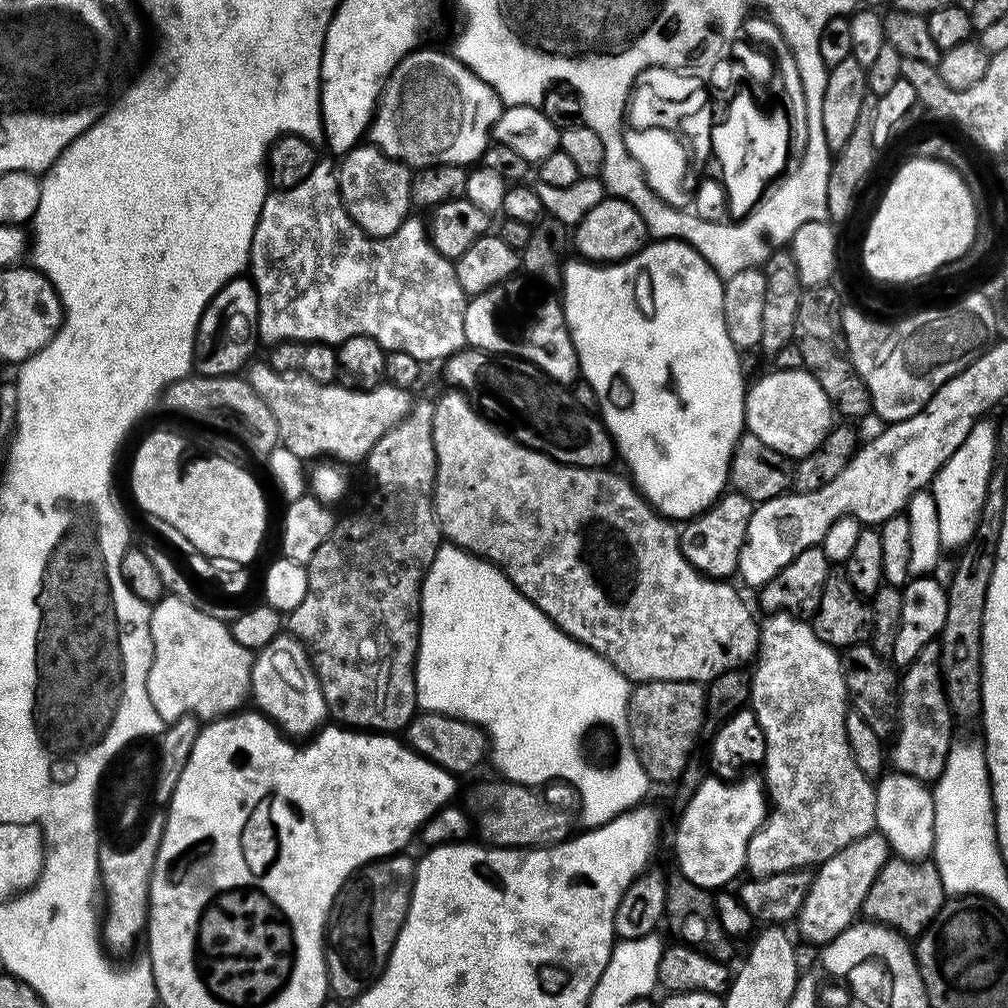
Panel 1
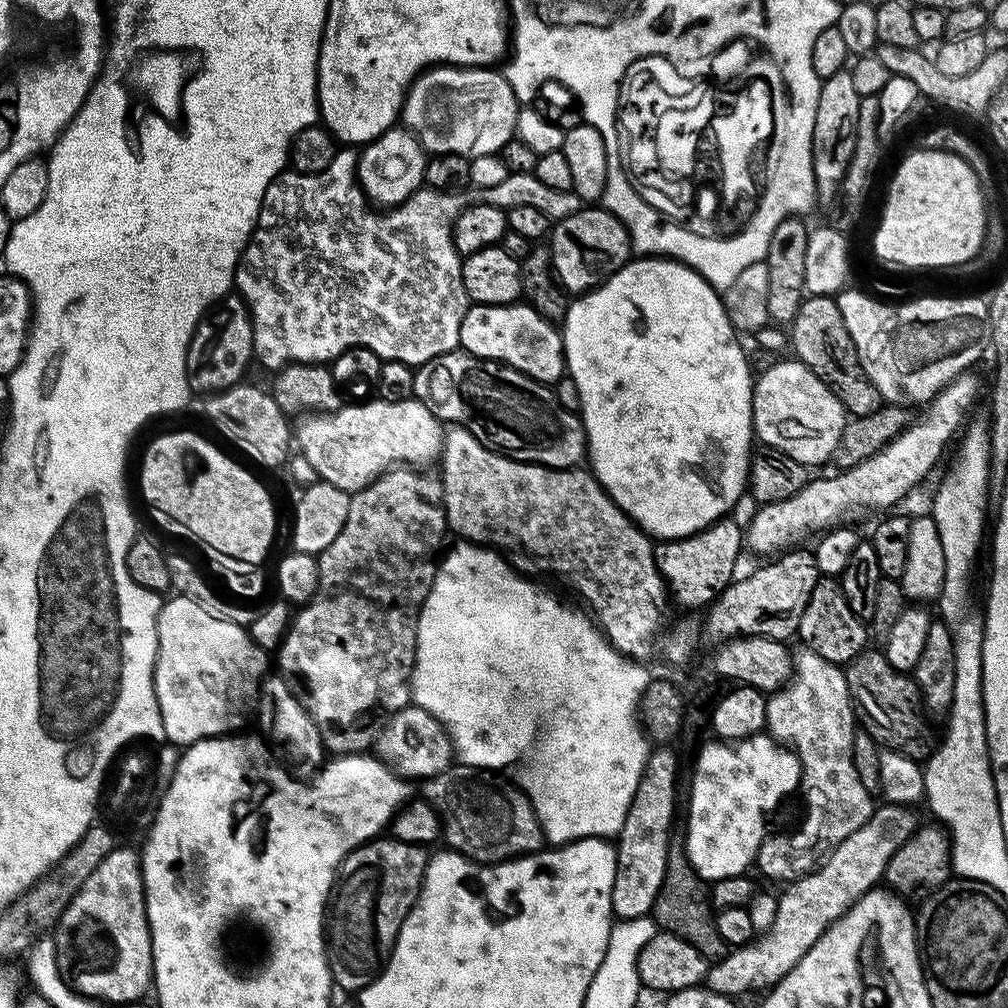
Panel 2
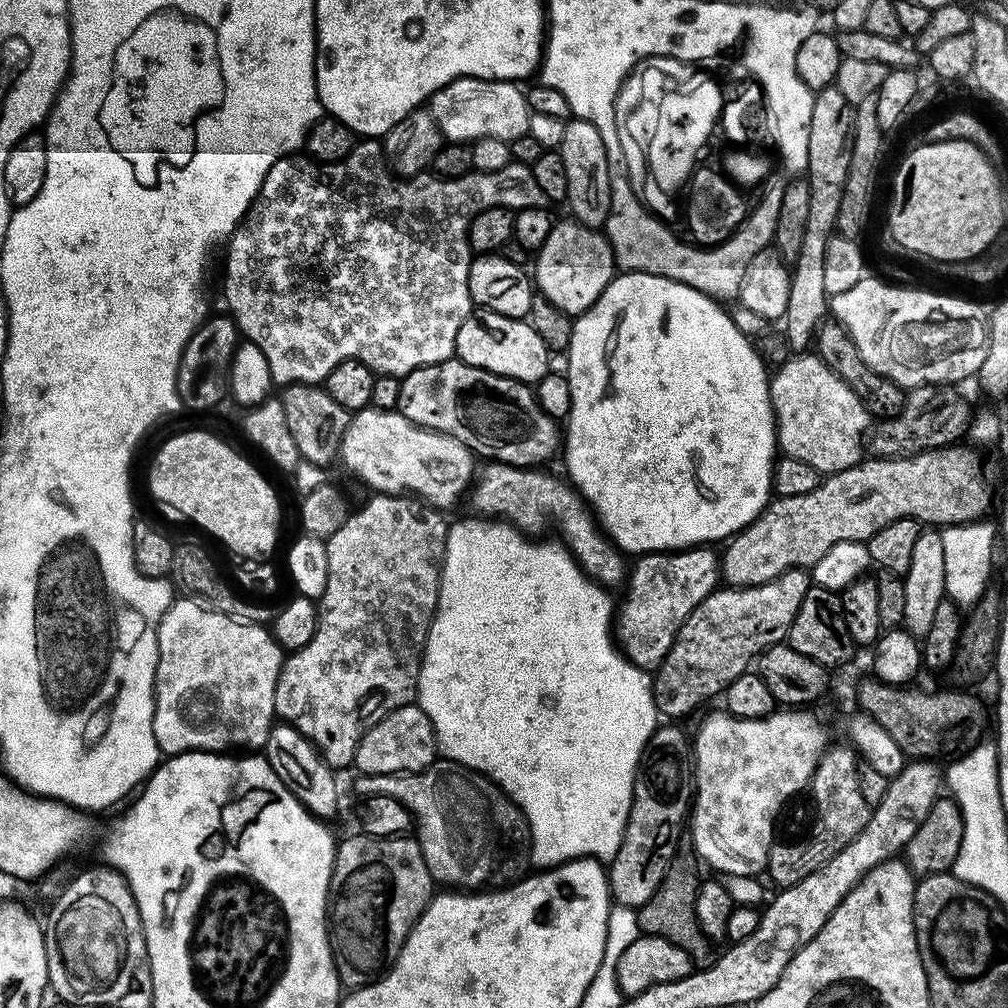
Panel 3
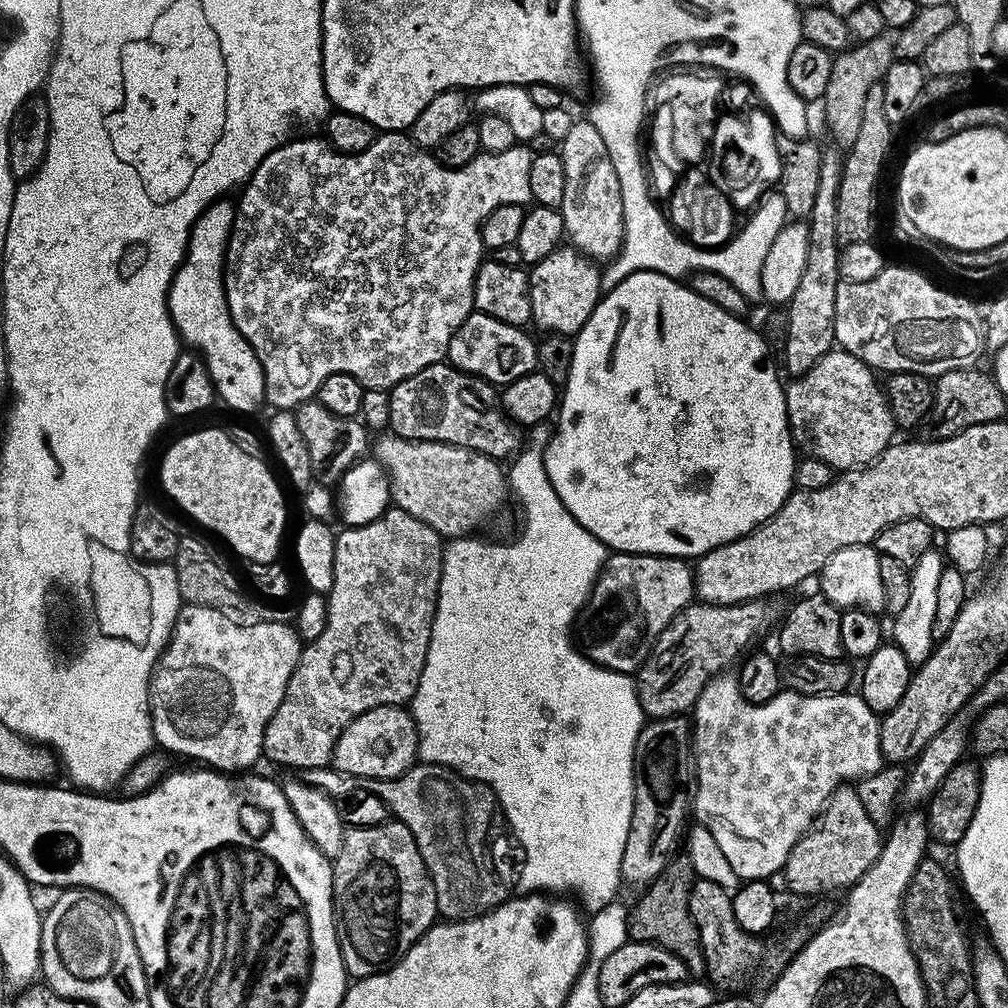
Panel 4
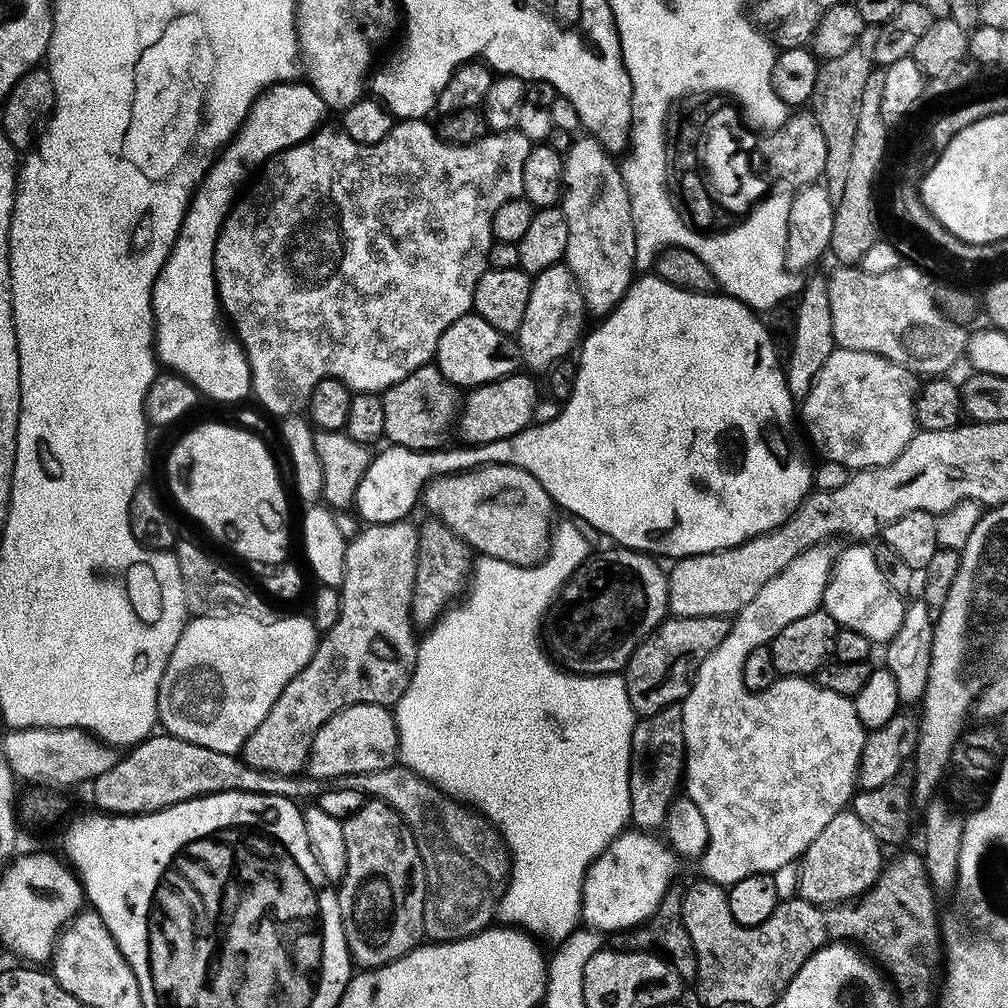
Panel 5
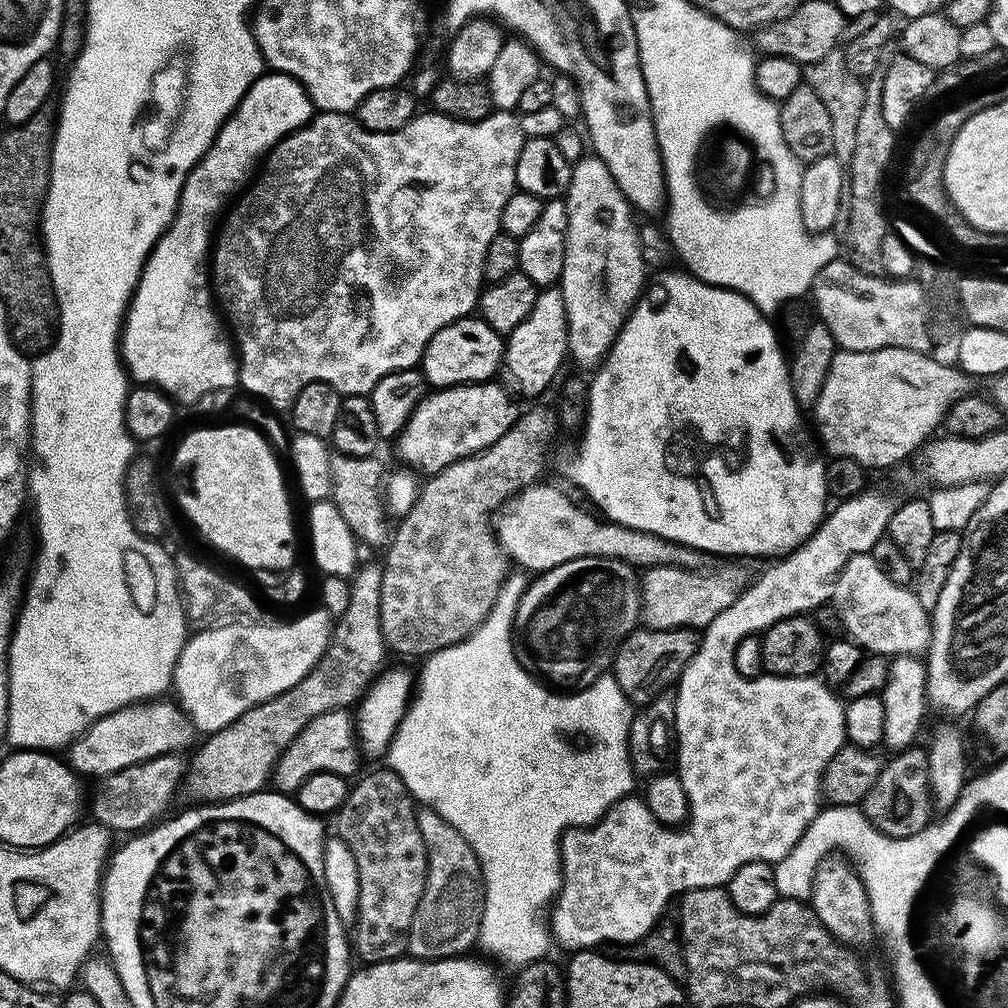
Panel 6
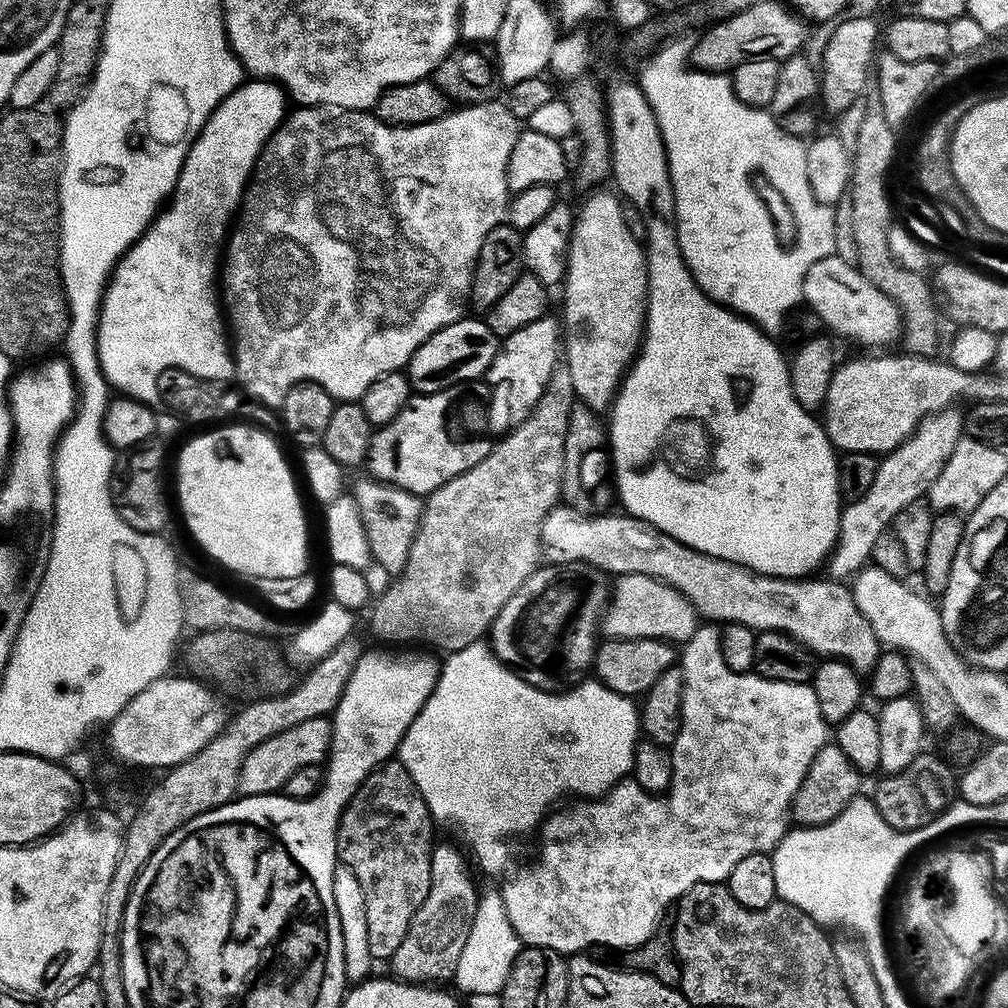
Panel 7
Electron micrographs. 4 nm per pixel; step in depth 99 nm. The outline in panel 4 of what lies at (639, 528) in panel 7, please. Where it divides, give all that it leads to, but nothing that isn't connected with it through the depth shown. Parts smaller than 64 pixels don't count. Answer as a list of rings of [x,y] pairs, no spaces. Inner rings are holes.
[[[384,434],[380,441],[375,441],[374,459],[384,468],[388,476],[391,503],[395,507],[414,514],[426,526],[430,526],[441,538],[464,538],[476,528],[476,524],[483,522],[487,516],[496,512],[496,507],[507,497],[510,485],[506,479],[505,469],[499,468],[493,457],[475,452],[472,448],[459,448],[453,444],[439,444],[438,442],[422,442],[421,440],[404,440],[395,434]]]

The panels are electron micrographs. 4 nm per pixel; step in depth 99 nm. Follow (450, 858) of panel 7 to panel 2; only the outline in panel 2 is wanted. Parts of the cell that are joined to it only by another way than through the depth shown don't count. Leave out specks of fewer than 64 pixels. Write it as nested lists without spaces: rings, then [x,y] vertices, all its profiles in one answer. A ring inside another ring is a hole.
[[[457,763],[454,770],[429,776],[423,784],[423,799],[440,816],[443,842],[468,860],[498,864],[531,853],[545,843],[540,820],[528,802],[528,795],[503,775]]]

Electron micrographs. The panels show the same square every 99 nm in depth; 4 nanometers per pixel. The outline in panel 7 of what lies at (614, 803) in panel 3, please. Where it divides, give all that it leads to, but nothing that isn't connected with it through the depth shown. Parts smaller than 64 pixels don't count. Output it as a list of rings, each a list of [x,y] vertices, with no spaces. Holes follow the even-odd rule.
[[[477,642],[451,653],[443,661],[440,677],[430,698],[406,730],[404,739],[400,741],[398,759],[406,766],[410,778],[414,778],[414,786],[418,786],[433,821],[457,820],[464,827],[464,840],[472,847],[481,870],[496,876],[508,868],[508,839],[511,836],[524,836],[531,828],[532,831],[539,829],[542,821],[549,815],[550,809],[557,803],[555,800],[559,796],[573,792],[573,797],[576,798],[595,798],[609,792],[615,784],[625,779],[633,771],[632,763],[636,757],[636,745],[641,732],[637,705],[629,697],[610,690],[599,680],[588,678],[574,688],[559,692],[543,692],[532,684],[527,684],[520,675],[513,672],[511,668],[507,668],[499,658],[492,655],[487,643]],[[493,890],[485,896],[483,893],[476,906],[470,934],[466,934],[466,946],[462,949],[462,958],[458,958],[454,984],[457,984],[462,991],[473,992],[476,996],[499,997],[500,991],[506,986],[510,966],[514,966],[514,958],[518,958],[521,947],[521,938],[514,930],[514,926],[510,926],[499,891]]]

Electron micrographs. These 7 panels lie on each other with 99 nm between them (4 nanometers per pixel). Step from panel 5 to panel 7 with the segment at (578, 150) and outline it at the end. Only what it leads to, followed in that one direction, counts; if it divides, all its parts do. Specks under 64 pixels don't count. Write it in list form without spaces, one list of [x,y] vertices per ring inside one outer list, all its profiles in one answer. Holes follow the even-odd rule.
[[[596,190],[591,193],[592,196],[588,200],[588,205],[584,209],[577,211],[574,216],[574,223],[572,226],[572,239],[568,241],[568,267],[564,273],[562,281],[562,289],[564,288],[564,316],[562,315],[562,352],[566,357],[568,356],[568,376],[570,387],[574,393],[575,399],[579,403],[584,404],[587,408],[592,409],[593,412],[600,414],[611,405],[617,391],[618,381],[622,376],[622,367],[616,360],[600,360],[600,356],[628,356],[627,358],[635,357],[644,334],[644,318],[646,315],[646,305],[648,302],[648,271],[646,270],[646,262],[644,261],[645,249],[642,247],[641,241],[634,238],[630,234],[629,227],[626,226],[626,221],[623,217],[623,210],[625,205],[622,203],[621,197],[615,191],[604,192],[605,190]]]

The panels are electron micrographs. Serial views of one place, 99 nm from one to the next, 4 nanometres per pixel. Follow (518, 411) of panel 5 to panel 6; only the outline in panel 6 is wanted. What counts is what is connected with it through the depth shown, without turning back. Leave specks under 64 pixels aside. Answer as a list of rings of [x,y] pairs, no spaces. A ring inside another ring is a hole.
[[[496,383],[456,384],[452,388],[429,391],[394,441],[396,452],[400,455],[401,462],[399,463],[407,466],[416,474],[424,472],[423,475],[429,477],[433,476],[435,472],[446,470],[446,466],[450,466],[462,458],[474,456],[477,452],[484,452],[490,446],[494,446],[494,442],[498,442],[498,438],[502,438],[502,434],[506,434],[506,430],[514,427],[518,419],[515,402],[508,397],[507,390]]]

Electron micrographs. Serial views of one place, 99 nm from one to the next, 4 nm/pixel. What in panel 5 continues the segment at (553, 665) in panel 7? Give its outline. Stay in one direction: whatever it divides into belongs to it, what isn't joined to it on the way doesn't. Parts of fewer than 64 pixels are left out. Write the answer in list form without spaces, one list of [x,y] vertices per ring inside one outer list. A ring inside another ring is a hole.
[[[608,546],[601,556],[596,554],[589,555],[585,560],[584,565],[580,567],[573,576],[568,579],[568,583],[560,590],[558,597],[559,603],[572,604],[572,612],[564,612],[561,616],[556,616],[552,620],[552,629],[547,629],[546,644],[549,649],[554,653],[556,651],[555,659],[563,664],[567,671],[577,676],[606,676],[609,674],[623,673],[625,666],[628,664],[628,659],[634,654],[636,647],[646,639],[651,632],[655,632],[661,624],[664,623],[666,617],[669,615],[668,611],[668,572],[665,569],[660,569],[661,561],[655,555],[646,552],[637,552],[635,548],[622,548],[619,546]]]

